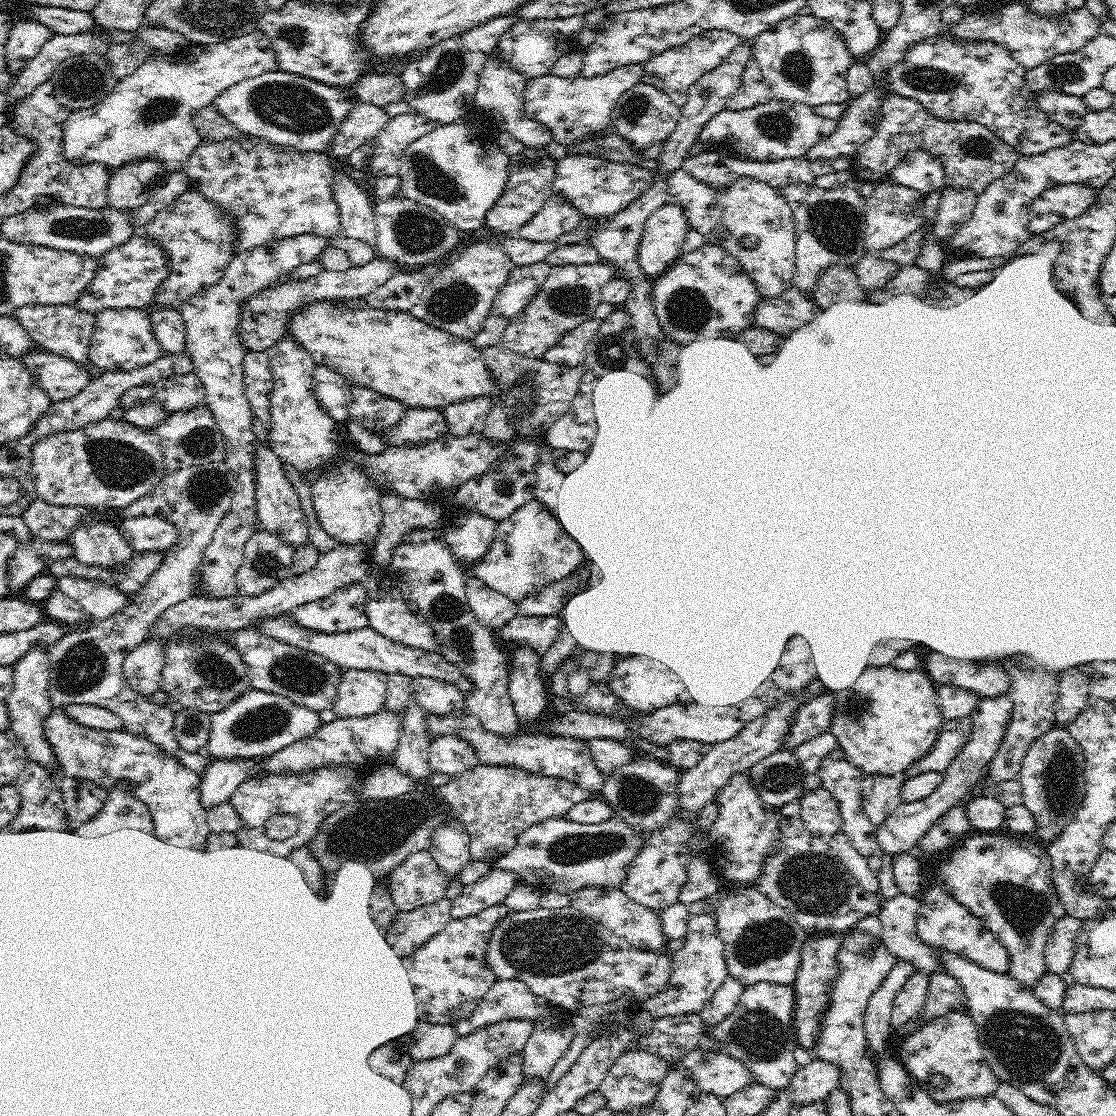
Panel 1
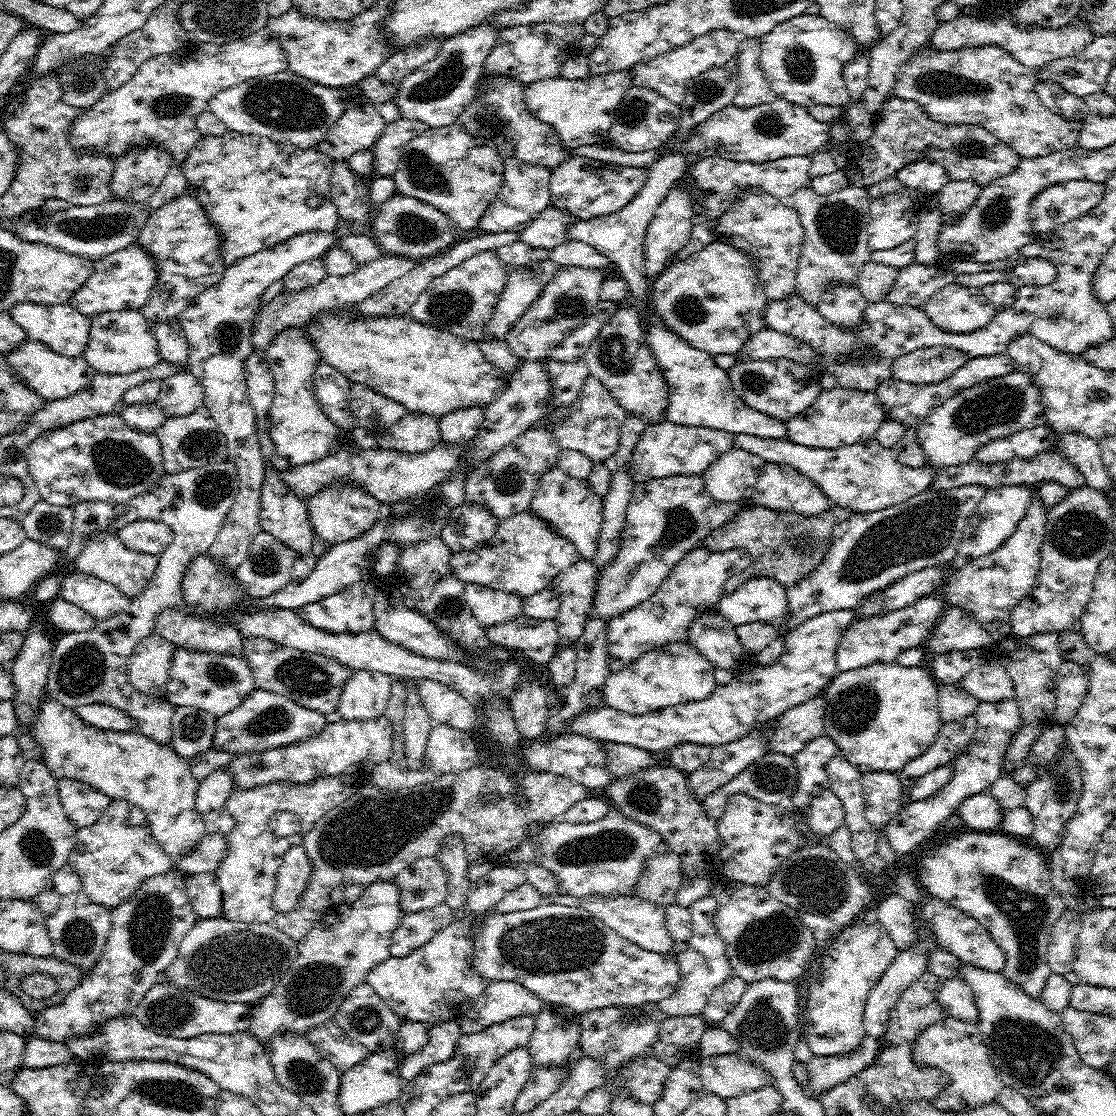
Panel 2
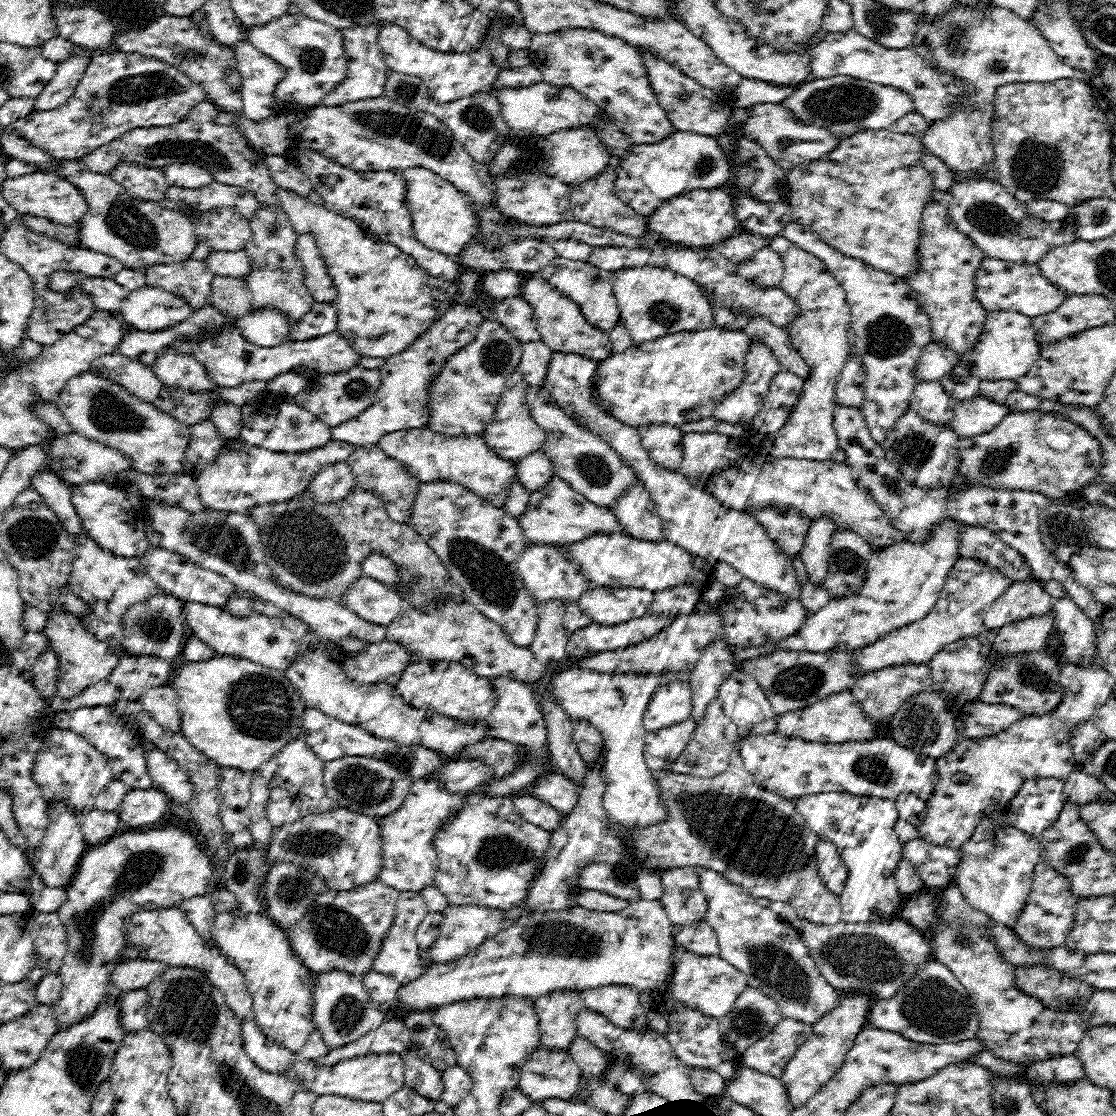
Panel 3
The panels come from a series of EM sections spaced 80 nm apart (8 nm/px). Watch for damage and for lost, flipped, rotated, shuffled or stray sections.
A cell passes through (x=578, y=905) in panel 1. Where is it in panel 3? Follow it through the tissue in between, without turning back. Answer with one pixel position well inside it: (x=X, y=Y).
(x=464, y=927)

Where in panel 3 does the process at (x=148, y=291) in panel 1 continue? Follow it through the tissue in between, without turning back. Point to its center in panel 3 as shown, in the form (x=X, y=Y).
(x=1001, y=286)

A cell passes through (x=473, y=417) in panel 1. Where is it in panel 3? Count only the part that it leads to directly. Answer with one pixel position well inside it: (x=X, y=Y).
(x=664, y=444)

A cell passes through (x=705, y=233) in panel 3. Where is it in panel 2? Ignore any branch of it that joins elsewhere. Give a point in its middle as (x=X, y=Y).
(x=406, y=228)

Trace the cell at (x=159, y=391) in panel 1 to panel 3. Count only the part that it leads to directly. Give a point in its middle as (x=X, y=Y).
(x=929, y=401)

